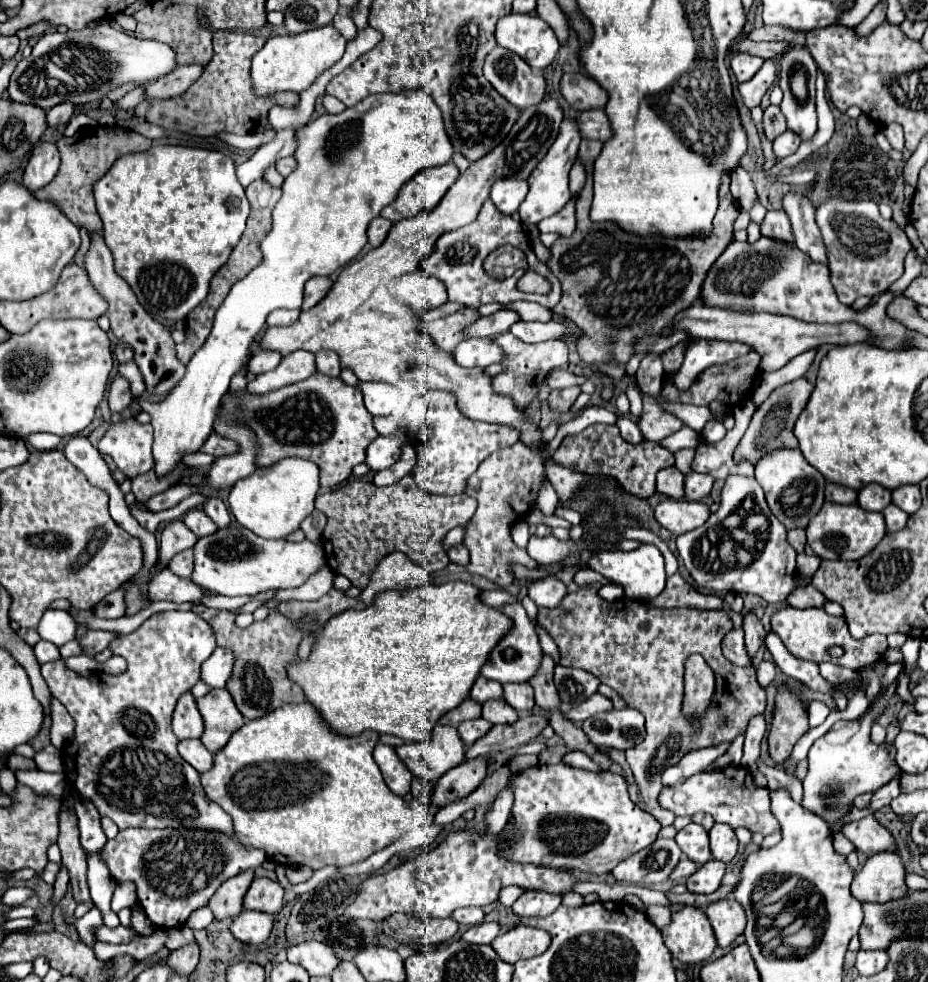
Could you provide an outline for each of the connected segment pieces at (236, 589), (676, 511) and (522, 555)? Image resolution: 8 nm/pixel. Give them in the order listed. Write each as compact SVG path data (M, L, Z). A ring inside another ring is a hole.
M230 527L230 529L220 529L214 535L198 539L198 543L192 547L194 549L194 573L192 581L204 589L210 589L218 595L256 595L260 591L268 589L290 589L290 587L300 587L312 573L316 573L326 561L324 561L324 551L320 543L312 541L300 541L292 543L286 539L262 539L254 535L246 527Z
M666 499L654 509L654 515L664 529L674 535L682 535L700 527L710 517L710 509L698 501Z
M518 441L512 447L490 455L468 479L464 493L478 501L478 509L466 525L464 537L464 545L470 549L470 573L488 577L496 585L500 585L514 581L510 563L520 563L530 570L538 567L538 563L528 555L526 549L520 550L508 543L508 531L510 525L516 523L524 515L524 511L534 505L543 476L544 467L540 456L522 441Z

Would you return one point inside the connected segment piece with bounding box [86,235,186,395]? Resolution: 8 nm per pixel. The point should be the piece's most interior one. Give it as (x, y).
(154, 349)

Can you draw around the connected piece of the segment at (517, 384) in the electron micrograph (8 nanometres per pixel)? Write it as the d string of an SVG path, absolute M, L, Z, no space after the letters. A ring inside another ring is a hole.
M512 333L498 335L494 343L502 349L502 371L492 377L492 391L504 397L510 397L514 407L518 409L528 409L528 405L534 401L538 395L540 383L554 371L560 369L568 361L568 347L562 341L546 341L546 343L534 343L528 345L520 339L516 339Z

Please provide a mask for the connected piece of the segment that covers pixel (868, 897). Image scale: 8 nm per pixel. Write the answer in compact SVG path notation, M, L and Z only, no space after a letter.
M878 853L866 861L860 873L856 873L852 881L852 895L860 903L888 903L890 899L902 899L902 895L908 893L904 877L906 871L896 853Z

